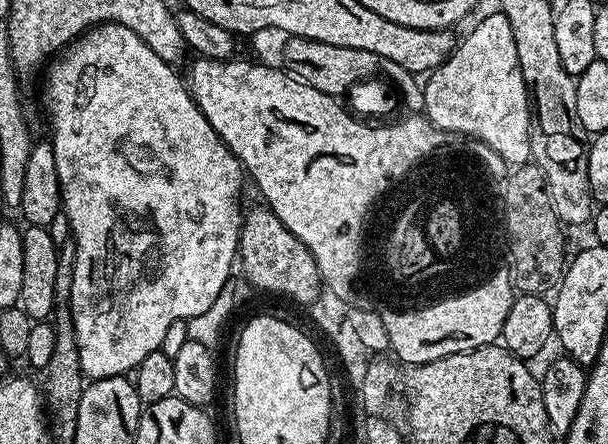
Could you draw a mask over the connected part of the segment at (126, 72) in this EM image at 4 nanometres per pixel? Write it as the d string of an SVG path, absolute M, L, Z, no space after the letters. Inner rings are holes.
M108 23L96 25L90 28L89 31L81 33L72 44L68 45L67 50L62 51L60 55L48 65L48 68L49 77L45 80L45 108L49 111L49 124L53 127L51 143L53 146L53 153L55 154L55 170L59 170L63 216L64 219L69 219L70 230L68 231L71 233L74 242L77 243L74 282L71 283L71 292L67 299L67 305L70 314L73 316L74 334L78 342L79 362L81 363L84 375L88 377L90 381L102 380L108 376L124 376L136 370L139 366L139 362L143 362L143 358L147 358L147 354L151 354L160 349L163 338L167 334L167 330L170 326L180 320L187 322L192 316L203 314L203 310L207 310L207 306L211 306L211 302L215 302L215 298L219 298L219 294L226 291L228 284L225 283L229 280L229 271L231 271L232 268L235 268L235 261L239 256L239 225L243 219L243 207L241 208L241 176L243 180L243 169L235 158L235 154L221 141L219 134L215 134L211 122L207 122L207 118L199 110L199 106L193 101L192 96L189 94L186 81L182 79L182 77L181 80L177 77L177 72L173 69L176 67L174 67L170 61L159 58L155 54L155 50L151 50L151 46L147 46L147 42L143 42L143 38L139 38L135 34L135 30L127 30L127 26L123 26L122 24Z

